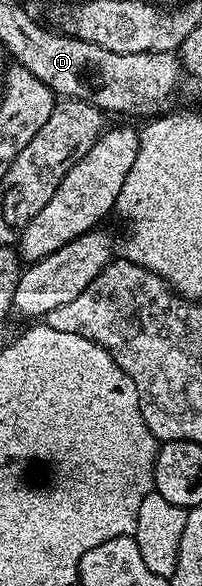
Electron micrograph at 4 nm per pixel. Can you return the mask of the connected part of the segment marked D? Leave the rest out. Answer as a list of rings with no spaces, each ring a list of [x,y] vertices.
[[[49,27],[47,35],[41,35],[41,41],[25,41],[24,66],[58,98],[86,101],[106,114],[150,112],[153,115],[160,112],[161,102],[168,99],[177,85],[177,76],[180,78],[183,73],[182,66],[173,53],[116,53],[78,37],[62,35]]]

